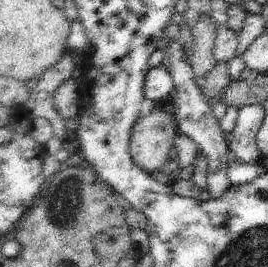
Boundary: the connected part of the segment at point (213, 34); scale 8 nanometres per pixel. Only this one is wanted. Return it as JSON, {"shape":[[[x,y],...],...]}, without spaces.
{"shape":[[[204,17],[198,27],[192,30],[194,37],[194,75],[201,82],[205,82],[208,75],[216,69],[219,64],[218,57],[214,53],[216,49],[216,39],[218,39],[218,31],[220,26],[214,18]]]}

